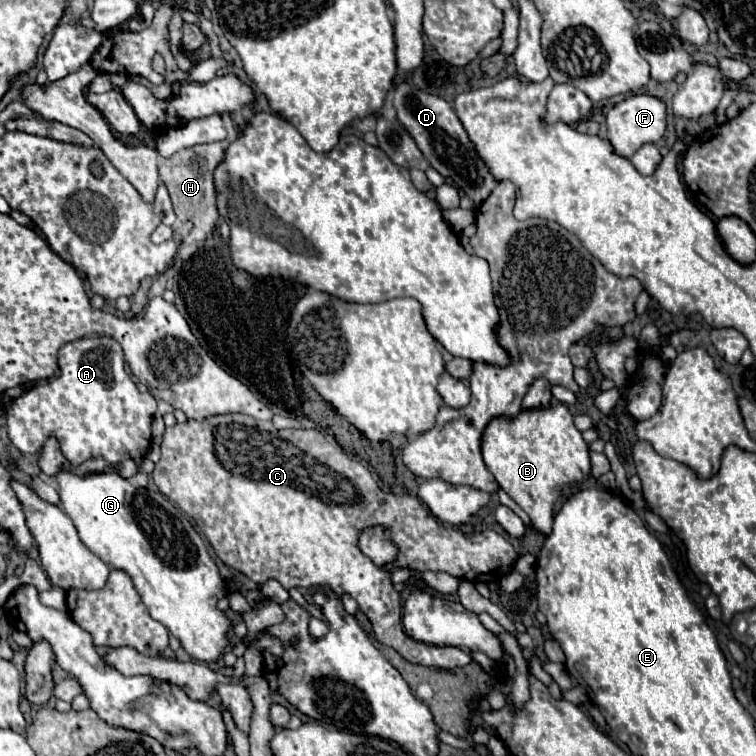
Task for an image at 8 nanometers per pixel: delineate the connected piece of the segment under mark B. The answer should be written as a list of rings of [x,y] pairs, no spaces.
[[[564,403],[546,409],[522,409],[516,417],[494,417],[482,435],[482,457],[498,485],[528,513],[532,525],[548,535],[552,531],[552,505],[560,489],[590,475],[588,445],[572,423]]]

